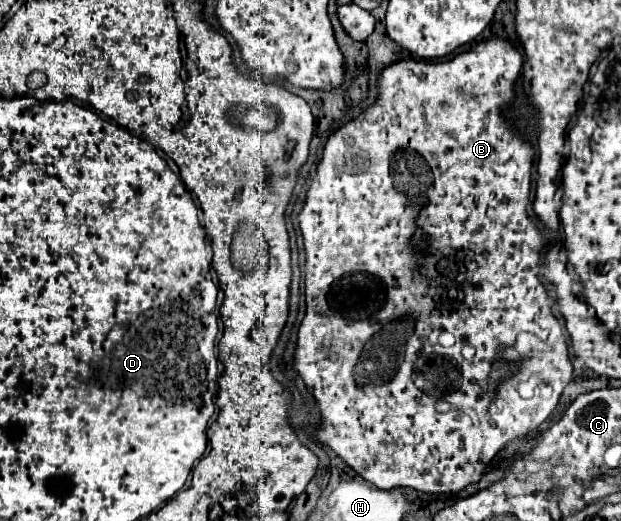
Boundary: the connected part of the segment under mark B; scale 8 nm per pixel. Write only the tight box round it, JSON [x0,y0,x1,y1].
[294,37,572,493]

